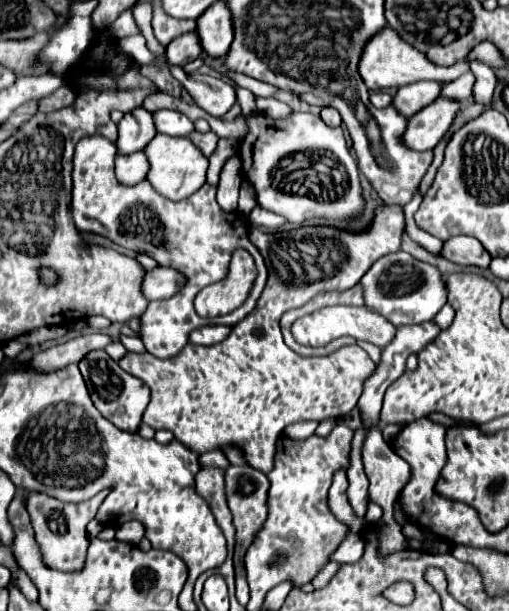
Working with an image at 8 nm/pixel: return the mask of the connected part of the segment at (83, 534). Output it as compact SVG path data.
M19 489L21 495L25 495L25 507L27 513L31 517L31 525L35 531L35 541L39 545L43 563L49 569L57 569L57 571L77 571L83 567L85 563L85 553L87 553L87 523L95 517L99 505L103 503L103 499L109 495L109 491L101 491L97 493L93 499L83 501L83 503L63 503L59 499L53 499L49 495L43 493L35 493L35 491L27 491L27 489Z

